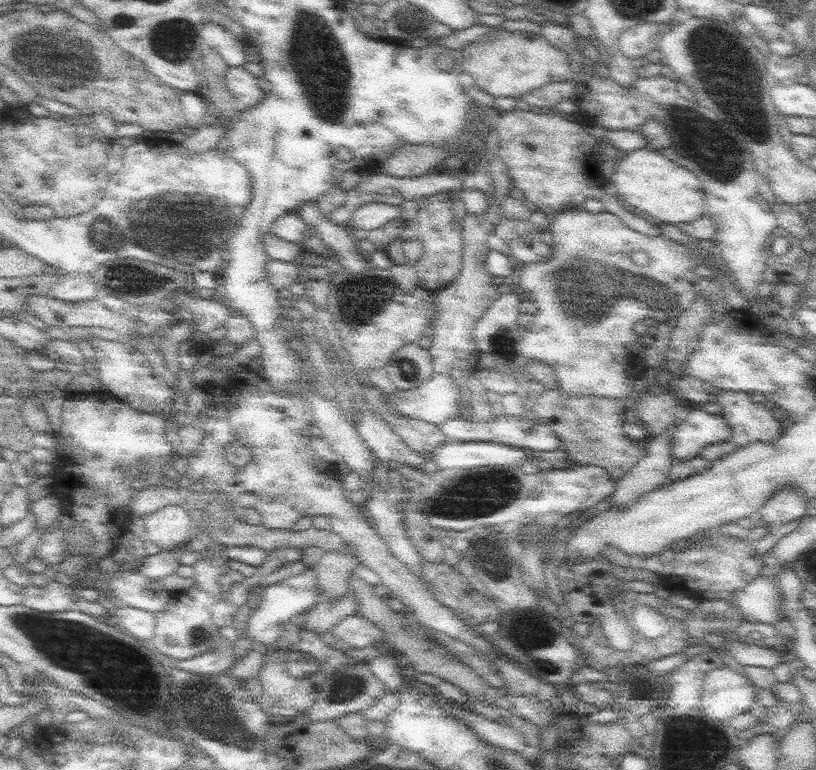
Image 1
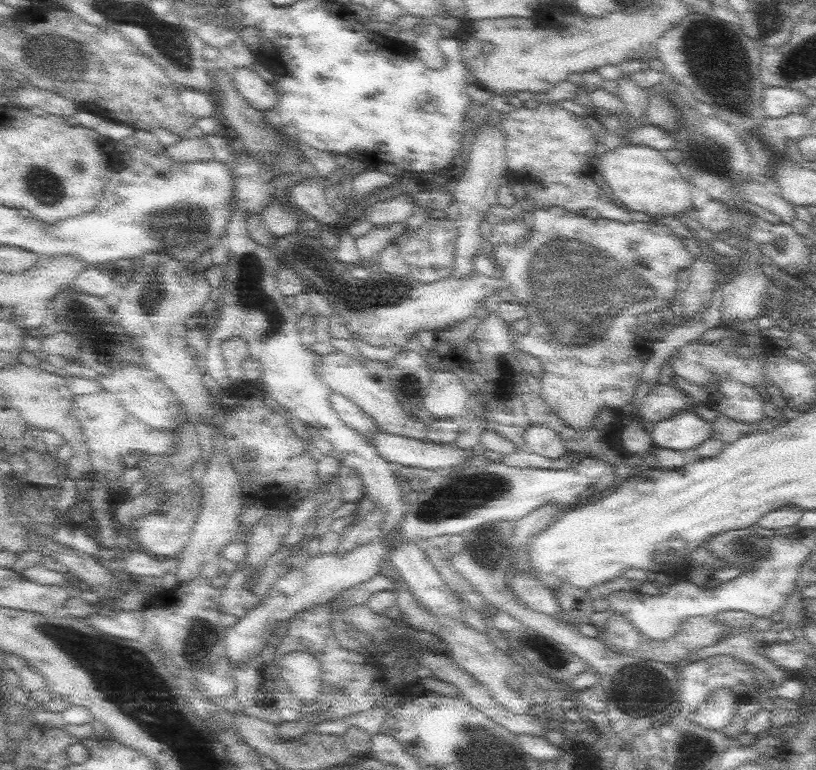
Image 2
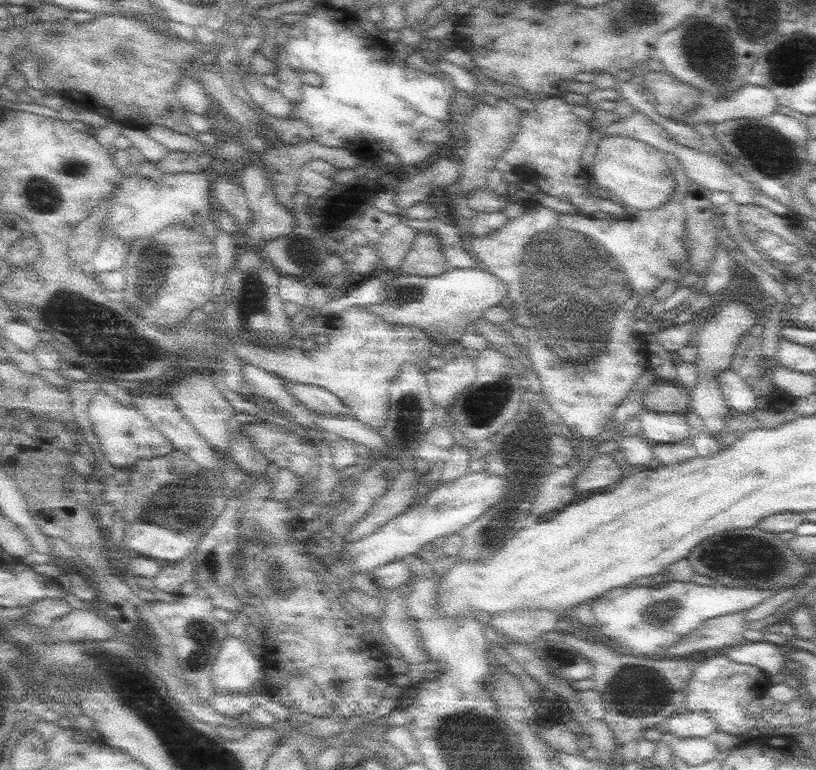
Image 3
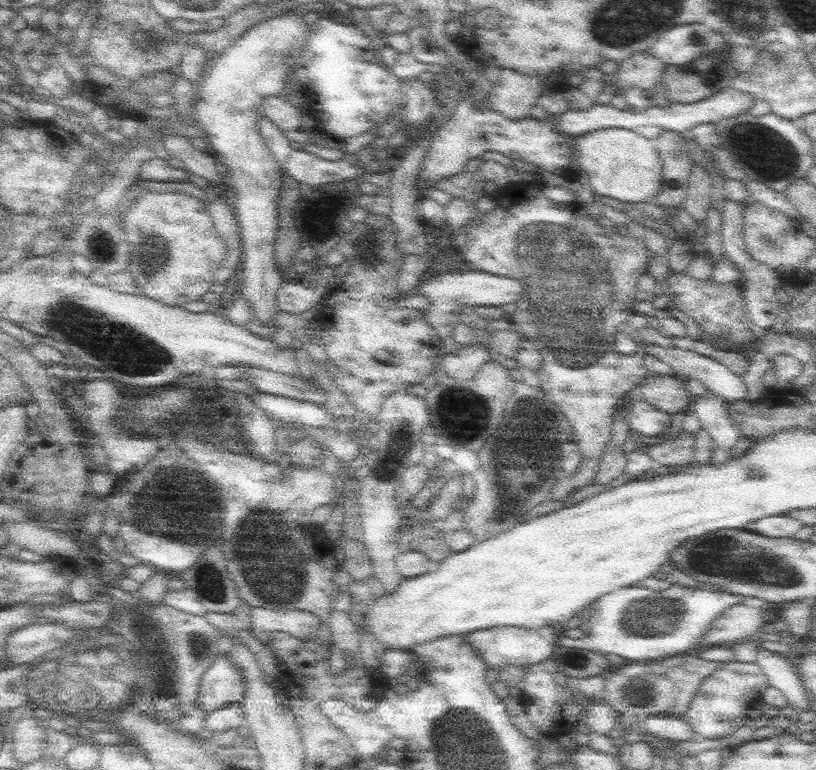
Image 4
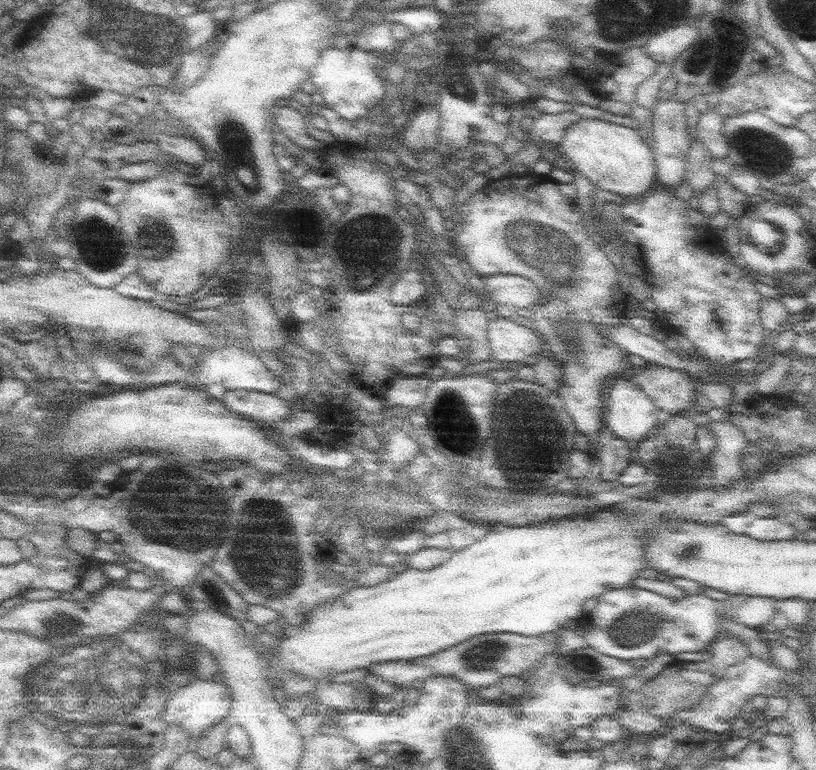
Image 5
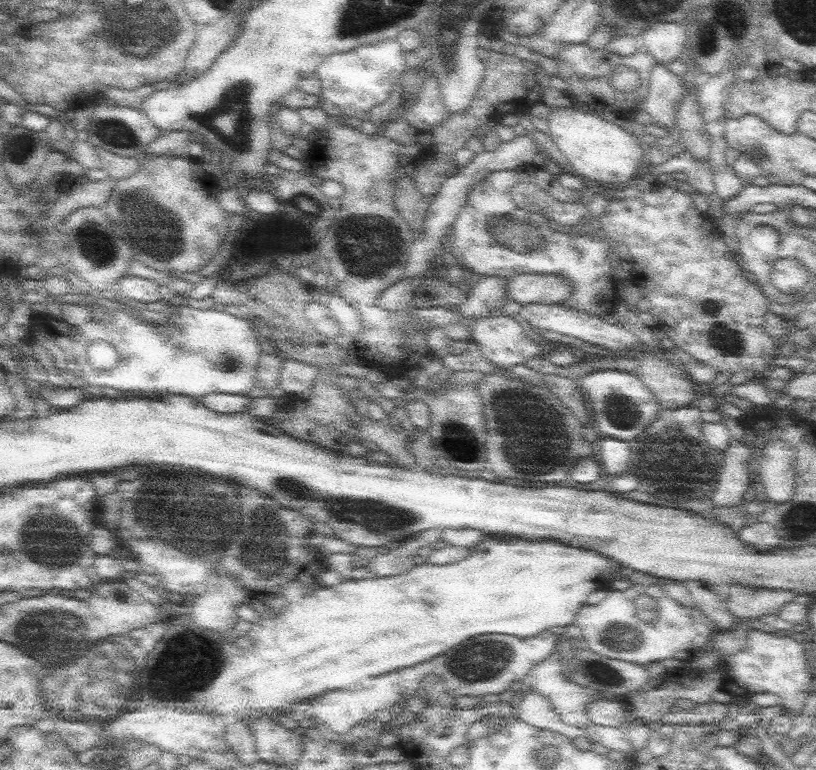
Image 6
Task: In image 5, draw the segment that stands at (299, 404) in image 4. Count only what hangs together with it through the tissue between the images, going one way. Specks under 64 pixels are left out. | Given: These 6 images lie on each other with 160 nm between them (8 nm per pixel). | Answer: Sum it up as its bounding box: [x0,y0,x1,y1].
[224,390,292,427]

